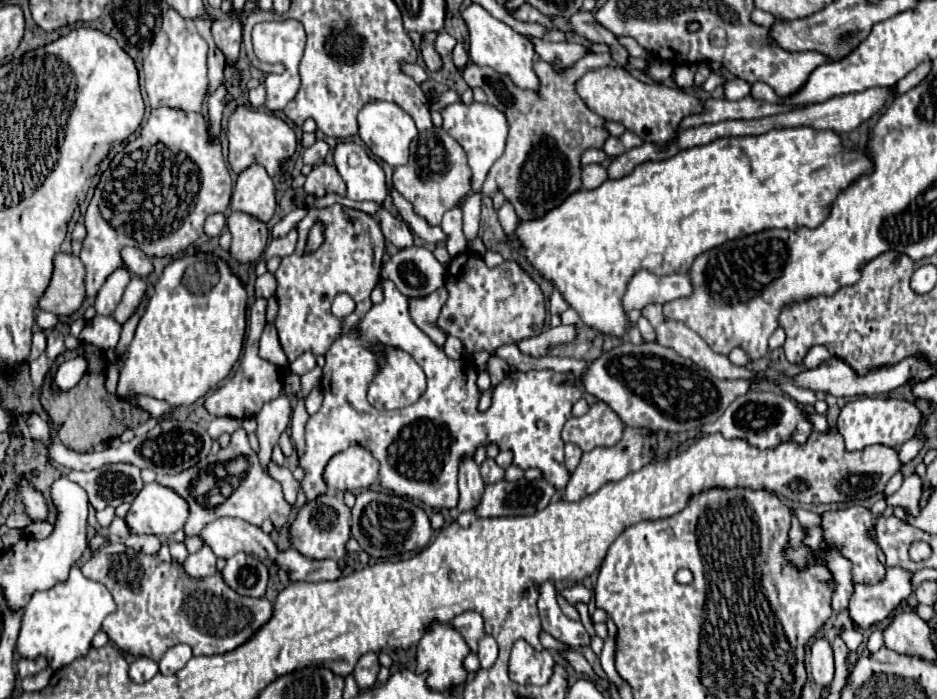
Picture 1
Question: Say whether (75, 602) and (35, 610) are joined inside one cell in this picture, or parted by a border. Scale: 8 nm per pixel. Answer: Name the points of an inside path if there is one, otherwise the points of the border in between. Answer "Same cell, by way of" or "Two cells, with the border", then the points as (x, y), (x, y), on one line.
Same cell, by way of (55, 602)

